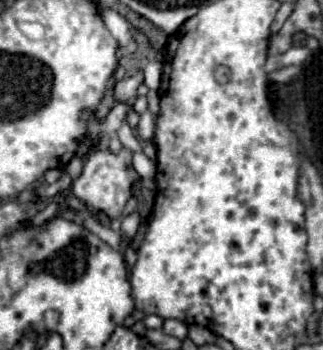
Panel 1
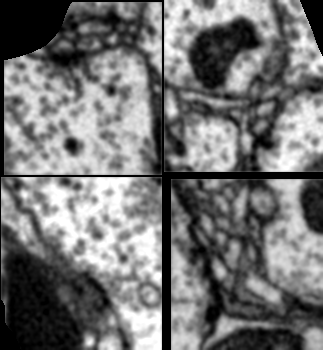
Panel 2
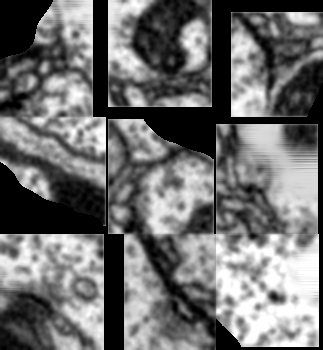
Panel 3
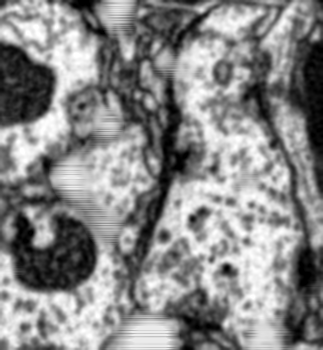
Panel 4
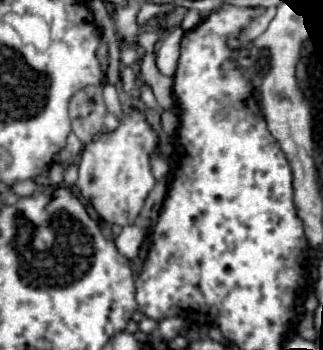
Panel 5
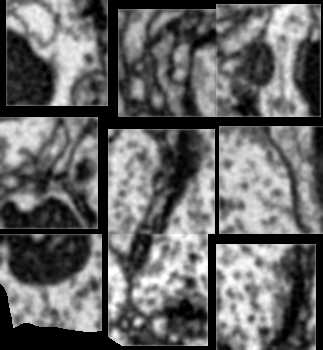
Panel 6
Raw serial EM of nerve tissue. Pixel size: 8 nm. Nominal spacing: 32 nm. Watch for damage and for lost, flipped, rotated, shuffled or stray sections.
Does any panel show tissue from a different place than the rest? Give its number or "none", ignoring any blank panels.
none

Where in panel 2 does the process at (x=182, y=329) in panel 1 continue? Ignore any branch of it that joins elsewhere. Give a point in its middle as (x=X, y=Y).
(x=91, y=43)

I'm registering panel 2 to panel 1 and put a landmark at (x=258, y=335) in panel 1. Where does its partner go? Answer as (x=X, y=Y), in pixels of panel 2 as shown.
(x=11, y=71)

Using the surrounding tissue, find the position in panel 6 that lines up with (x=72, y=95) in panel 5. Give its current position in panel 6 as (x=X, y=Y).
(x=78, y=84)

